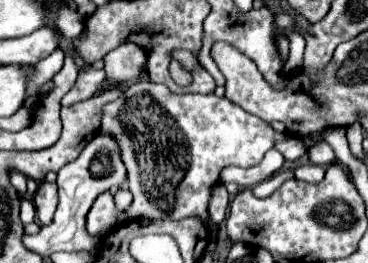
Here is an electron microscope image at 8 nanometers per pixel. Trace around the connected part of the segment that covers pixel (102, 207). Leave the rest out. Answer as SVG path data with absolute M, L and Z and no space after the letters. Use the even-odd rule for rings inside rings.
M106 191L102 193L90 213L88 213L88 221L86 221L86 231L92 235L92 237L100 237L104 235L108 229L112 229L118 221L118 209L116 209L116 203L114 203L114 197Z

